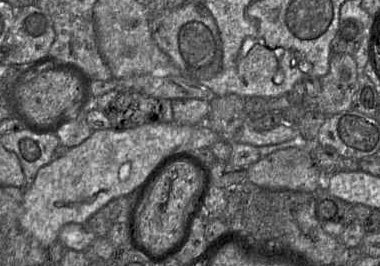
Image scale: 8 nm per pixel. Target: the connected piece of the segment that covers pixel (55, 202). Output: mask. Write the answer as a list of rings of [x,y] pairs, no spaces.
[[[146,122],[134,128],[93,130],[81,144],[40,168],[30,187],[23,188],[21,228],[48,247],[68,223],[86,223],[109,201],[134,193],[167,156],[188,147],[194,126]]]

